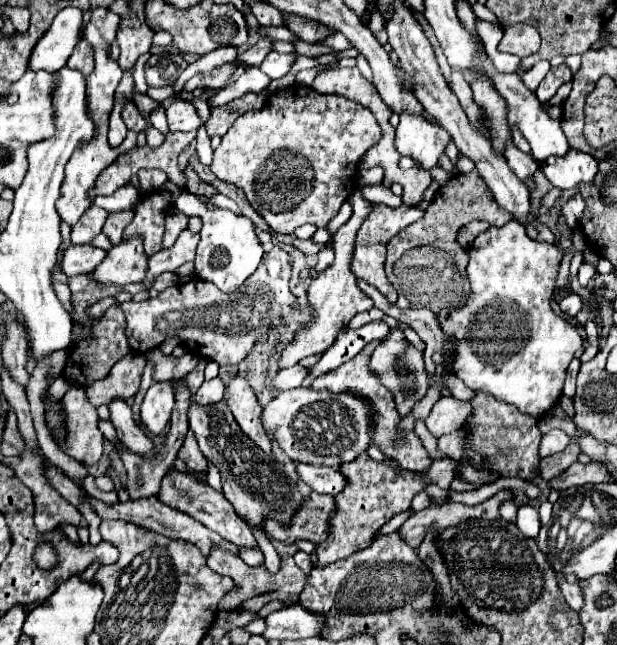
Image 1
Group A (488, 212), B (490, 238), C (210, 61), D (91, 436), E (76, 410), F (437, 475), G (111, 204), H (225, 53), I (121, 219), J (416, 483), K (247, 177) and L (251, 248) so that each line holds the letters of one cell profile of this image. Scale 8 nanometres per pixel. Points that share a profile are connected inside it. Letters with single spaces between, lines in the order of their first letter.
A
B
C H
D E
F J
G
I
K
L

